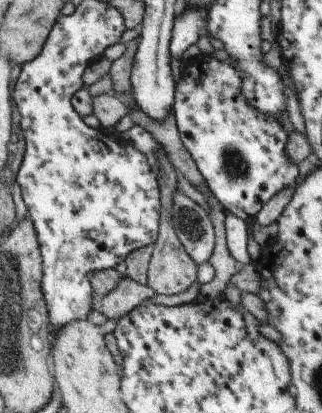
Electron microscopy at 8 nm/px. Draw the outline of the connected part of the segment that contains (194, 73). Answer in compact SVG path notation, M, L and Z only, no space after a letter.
M200 53L185 63L183 78L177 83L173 114L183 146L196 162L208 188L228 213L246 221L253 221L259 210L281 190L291 190L298 185L299 164L287 158L288 136L281 120L275 120L251 106L241 92L241 76L227 61Z

